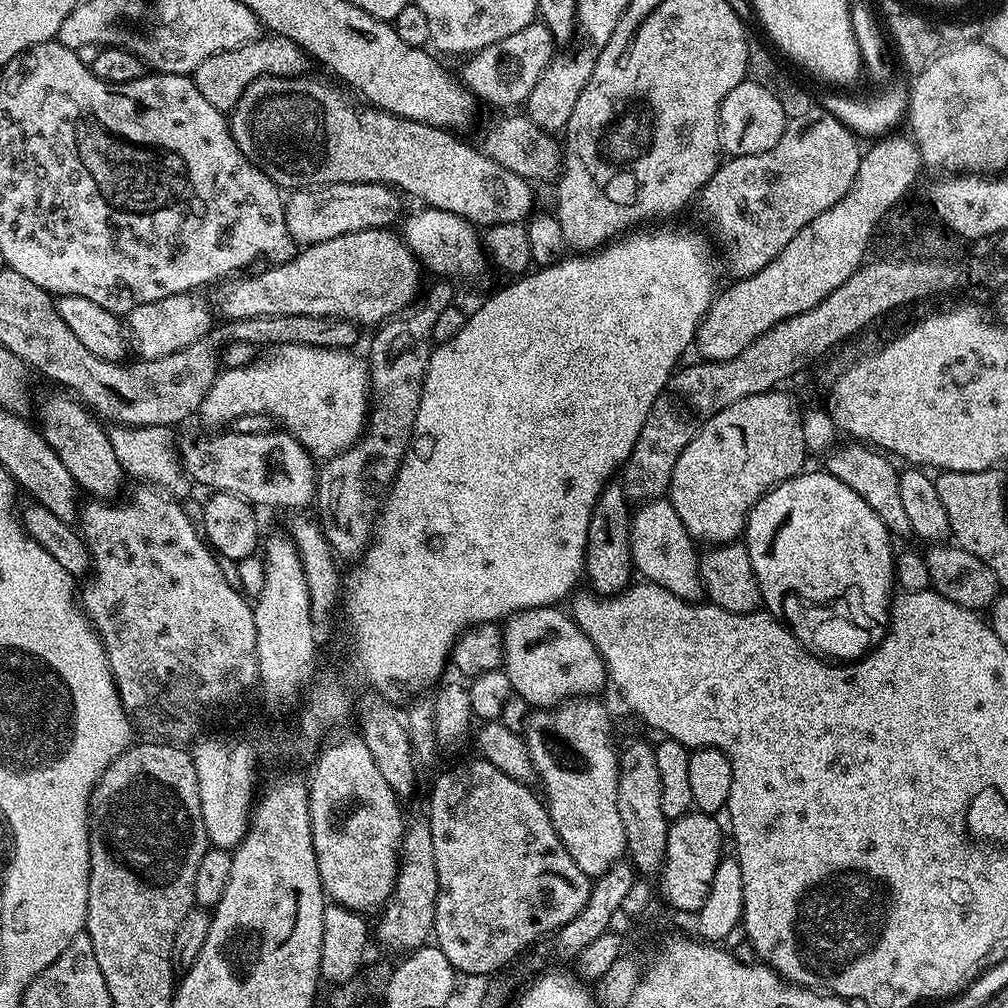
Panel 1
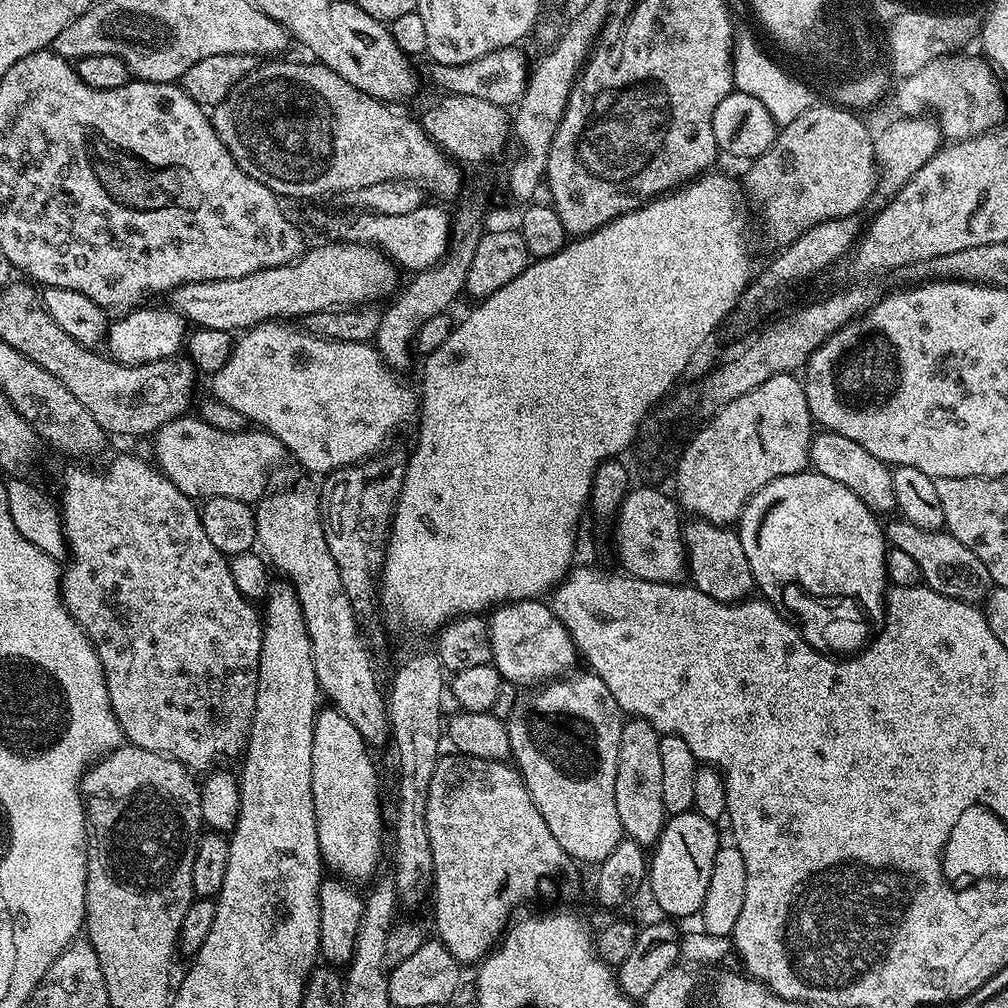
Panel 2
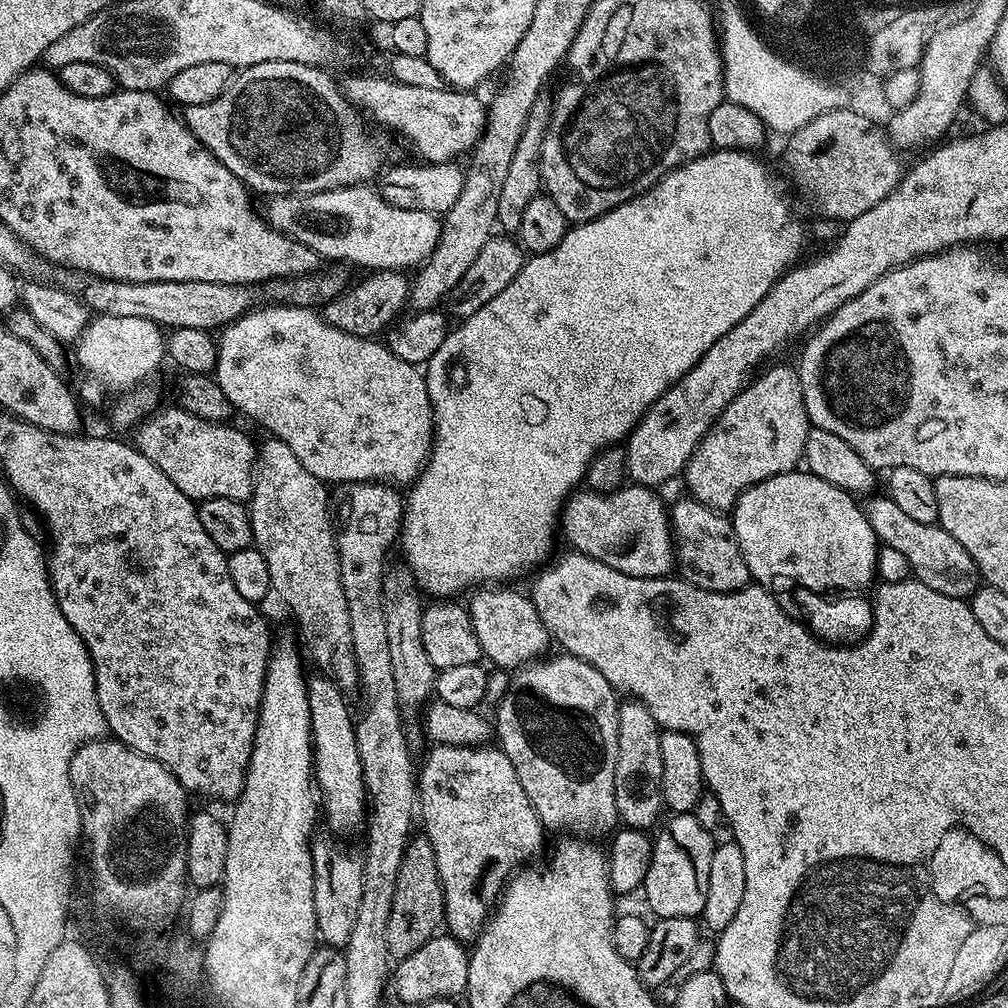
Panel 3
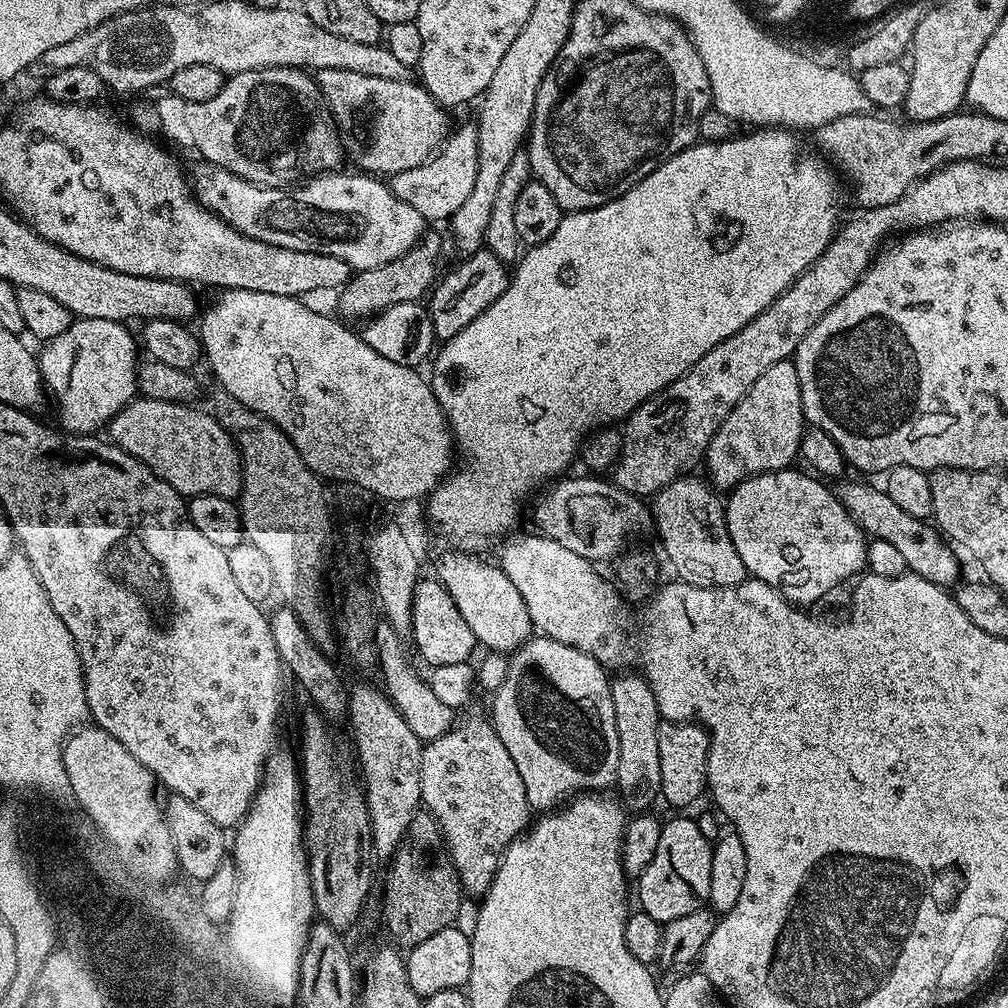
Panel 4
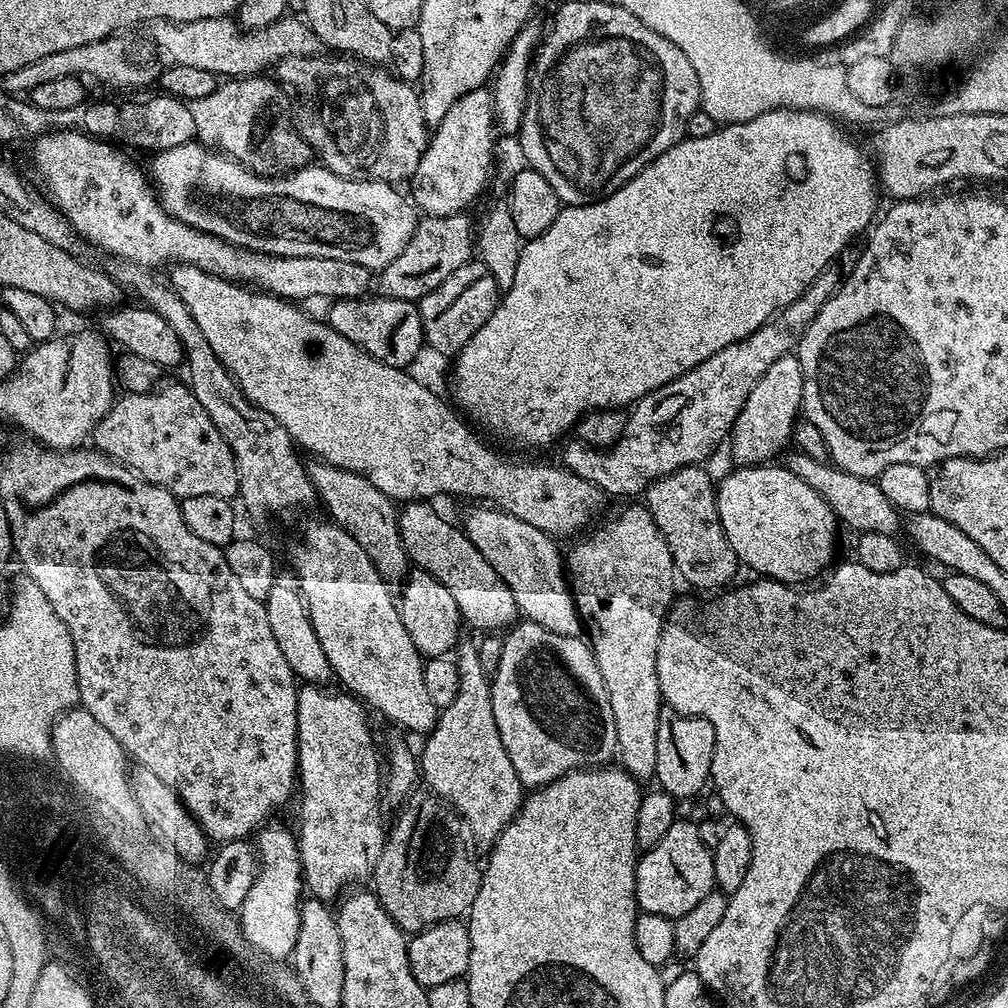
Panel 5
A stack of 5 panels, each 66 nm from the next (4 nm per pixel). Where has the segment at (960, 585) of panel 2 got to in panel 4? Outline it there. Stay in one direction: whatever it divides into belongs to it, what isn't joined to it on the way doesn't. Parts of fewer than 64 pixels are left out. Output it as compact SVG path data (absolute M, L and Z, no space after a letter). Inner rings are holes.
M847 480L840 482L845 484L835 485L834 491L865 537L891 542L902 554L908 571L926 578L926 582L952 586L961 579L960 560L955 556L957 553L953 545L928 520L902 514L902 510L898 510L898 505L888 497L883 487L871 488L860 480Z

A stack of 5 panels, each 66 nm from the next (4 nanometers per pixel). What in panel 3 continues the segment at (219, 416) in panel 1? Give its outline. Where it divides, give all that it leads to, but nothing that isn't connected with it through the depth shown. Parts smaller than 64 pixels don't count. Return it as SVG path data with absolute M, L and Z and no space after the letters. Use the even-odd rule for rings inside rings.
M268 302L265 305L265 308L253 307L251 312L230 321L218 332L214 375L218 386L222 386L222 394L226 394L233 409L237 413L245 412L250 419L257 420L268 431L265 433L286 442L286 446L290 446L290 450L294 450L294 458L298 458L298 462L302 462L302 466L306 466L306 470L310 470L310 474L314 474L314 478L323 480L329 486L366 482L367 480L393 486L415 484L432 452L432 403L424 381L424 372L417 365L402 362L402 358L398 358L388 349L387 343L380 341L379 344L379 339L334 330L334 326L325 322L319 311L275 302Z

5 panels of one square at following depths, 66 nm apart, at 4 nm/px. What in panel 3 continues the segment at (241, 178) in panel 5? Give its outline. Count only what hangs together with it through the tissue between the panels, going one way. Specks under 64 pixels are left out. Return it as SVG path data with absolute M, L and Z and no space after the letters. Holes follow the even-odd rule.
M372 186L335 188L309 196L273 196L267 203L268 223L284 236L310 246L325 261L345 260L361 264L364 270L415 269L431 256L440 237L437 213L390 206Z

